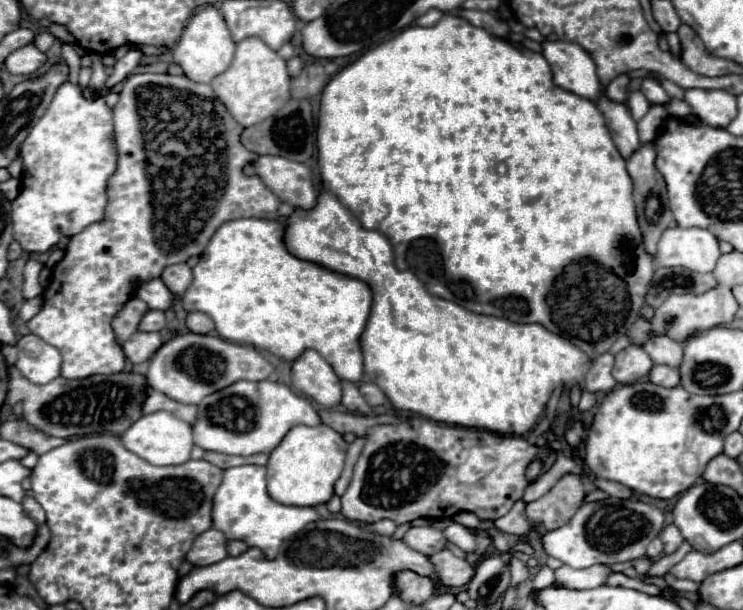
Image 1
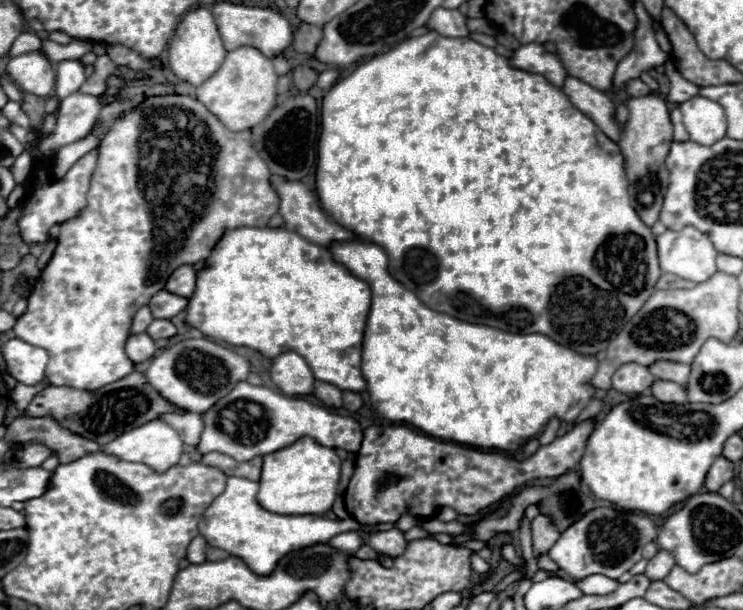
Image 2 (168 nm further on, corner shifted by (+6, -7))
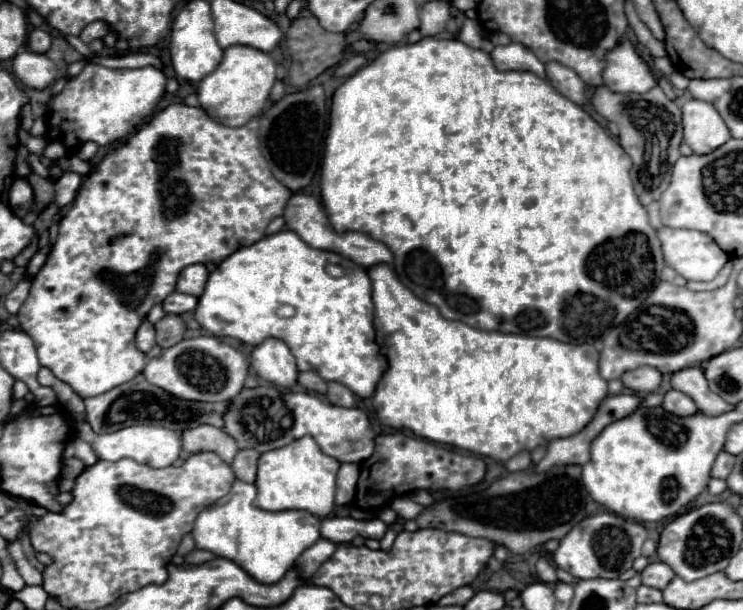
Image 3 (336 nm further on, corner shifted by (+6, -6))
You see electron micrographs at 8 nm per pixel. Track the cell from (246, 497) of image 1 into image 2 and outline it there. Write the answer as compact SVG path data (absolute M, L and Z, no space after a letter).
M237 476L227 478L225 490L203 512L203 516L199 520L199 532L201 532L201 536L205 536L205 540L211 546L223 548L229 554L245 560L245 564L261 576L273 572L277 560L281 556L285 556L287 552L305 548L305 546L317 544L317 542L329 542L335 534L341 534L347 530L359 530L359 528L373 528L373 530L379 531L394 528L393 523L361 526L353 518L329 520L329 518L311 516L311 514L305 514L305 516L273 514L257 502L257 490L259 490L259 482L253 482L247 478L237 478Z

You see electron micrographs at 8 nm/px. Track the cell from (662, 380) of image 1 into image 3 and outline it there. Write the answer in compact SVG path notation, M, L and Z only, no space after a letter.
M675 389L665 393L663 409L677 415L677 417L691 417L697 413L697 405L693 403L693 399L689 399L685 393L675 391Z

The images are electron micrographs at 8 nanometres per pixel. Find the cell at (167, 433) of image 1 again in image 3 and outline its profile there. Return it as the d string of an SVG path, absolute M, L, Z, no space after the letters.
M83 423L77 435L79 439L87 441L93 447L95 455L103 461L119 461L127 457L137 463L145 463L149 467L159 469L159 467L173 465L181 453L181 435L167 427L157 427L157 425L133 425L133 427L113 431L113 433L95 433L89 423Z

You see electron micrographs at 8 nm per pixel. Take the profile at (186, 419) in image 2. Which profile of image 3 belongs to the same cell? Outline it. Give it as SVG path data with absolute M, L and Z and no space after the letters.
M193 427L189 431L183 431L183 449L187 453L213 451L225 463L231 463L239 451L237 441L217 427Z

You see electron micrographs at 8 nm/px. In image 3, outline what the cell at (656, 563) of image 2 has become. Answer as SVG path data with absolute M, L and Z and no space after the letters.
M655 561L655 563L649 563L645 569L643 569L643 585L647 587L653 587L653 589L659 589L659 591L665 591L665 587L673 581L675 573L671 571L669 565L661 563L661 561Z

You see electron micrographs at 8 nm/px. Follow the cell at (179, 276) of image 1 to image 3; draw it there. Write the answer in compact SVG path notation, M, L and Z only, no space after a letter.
M189 265L189 267L185 267L185 271L181 271L181 275L179 275L177 291L199 297L199 295L203 293L203 289L205 289L207 277L209 277L209 271L207 271L205 265Z

